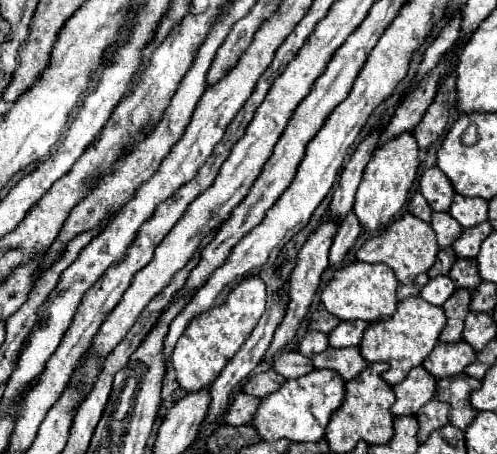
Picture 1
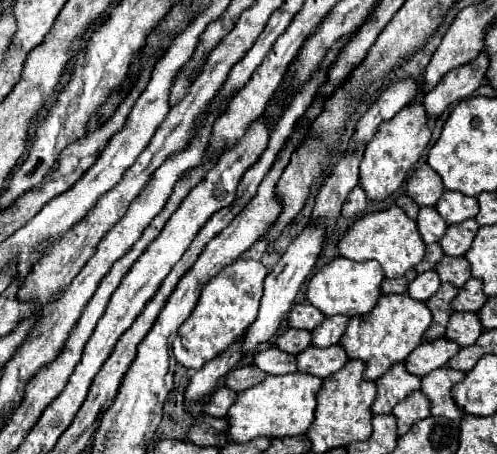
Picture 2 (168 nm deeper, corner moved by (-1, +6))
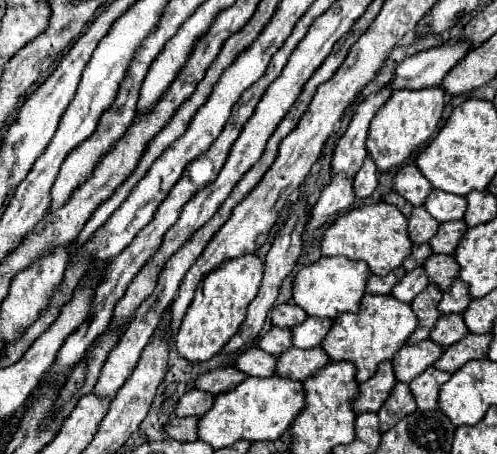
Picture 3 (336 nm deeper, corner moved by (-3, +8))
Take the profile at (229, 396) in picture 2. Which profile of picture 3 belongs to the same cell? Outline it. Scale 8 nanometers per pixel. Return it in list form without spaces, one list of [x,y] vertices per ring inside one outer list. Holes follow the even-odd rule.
[[[189,390],[181,396],[175,414],[177,416],[203,416],[213,406],[215,394],[203,390]]]

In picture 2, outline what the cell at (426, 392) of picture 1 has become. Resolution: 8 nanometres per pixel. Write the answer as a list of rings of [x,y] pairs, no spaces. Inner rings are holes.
[[[403,362],[391,366],[381,378],[375,380],[377,384],[377,398],[371,406],[373,414],[389,414],[397,402],[407,398],[407,394],[419,390],[419,376],[407,374],[403,370]]]

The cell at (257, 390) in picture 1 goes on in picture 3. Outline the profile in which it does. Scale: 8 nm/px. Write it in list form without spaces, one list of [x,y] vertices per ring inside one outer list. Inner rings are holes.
[[[227,366],[227,368],[217,368],[217,370],[203,374],[197,380],[195,388],[211,392],[211,394],[221,394],[221,392],[229,392],[233,386],[241,384],[245,378],[249,376],[243,376],[243,372],[237,370],[235,366]]]

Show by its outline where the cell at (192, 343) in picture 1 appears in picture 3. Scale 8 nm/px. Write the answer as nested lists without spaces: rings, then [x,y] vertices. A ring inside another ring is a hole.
[[[255,254],[225,260],[217,270],[207,274],[199,284],[195,298],[185,312],[183,324],[175,336],[179,354],[189,362],[205,362],[219,354],[245,320],[249,302],[257,296],[263,280],[263,262]]]

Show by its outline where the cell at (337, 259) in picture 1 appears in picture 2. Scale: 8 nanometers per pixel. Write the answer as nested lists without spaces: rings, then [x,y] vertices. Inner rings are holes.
[[[355,186],[349,192],[349,196],[345,198],[341,214],[343,216],[349,216],[349,218],[355,218],[355,216],[361,216],[363,214],[365,206],[367,206],[367,194],[365,194],[365,190],[361,186]]]

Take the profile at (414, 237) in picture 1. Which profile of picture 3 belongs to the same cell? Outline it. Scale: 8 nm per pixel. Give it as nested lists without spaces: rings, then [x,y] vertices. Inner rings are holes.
[[[385,202],[353,208],[347,214],[341,214],[325,232],[321,244],[323,256],[347,256],[351,260],[363,260],[377,276],[385,276],[399,268],[403,260],[409,258],[409,250],[413,250],[413,244],[407,236],[407,218],[401,216],[395,206]]]

